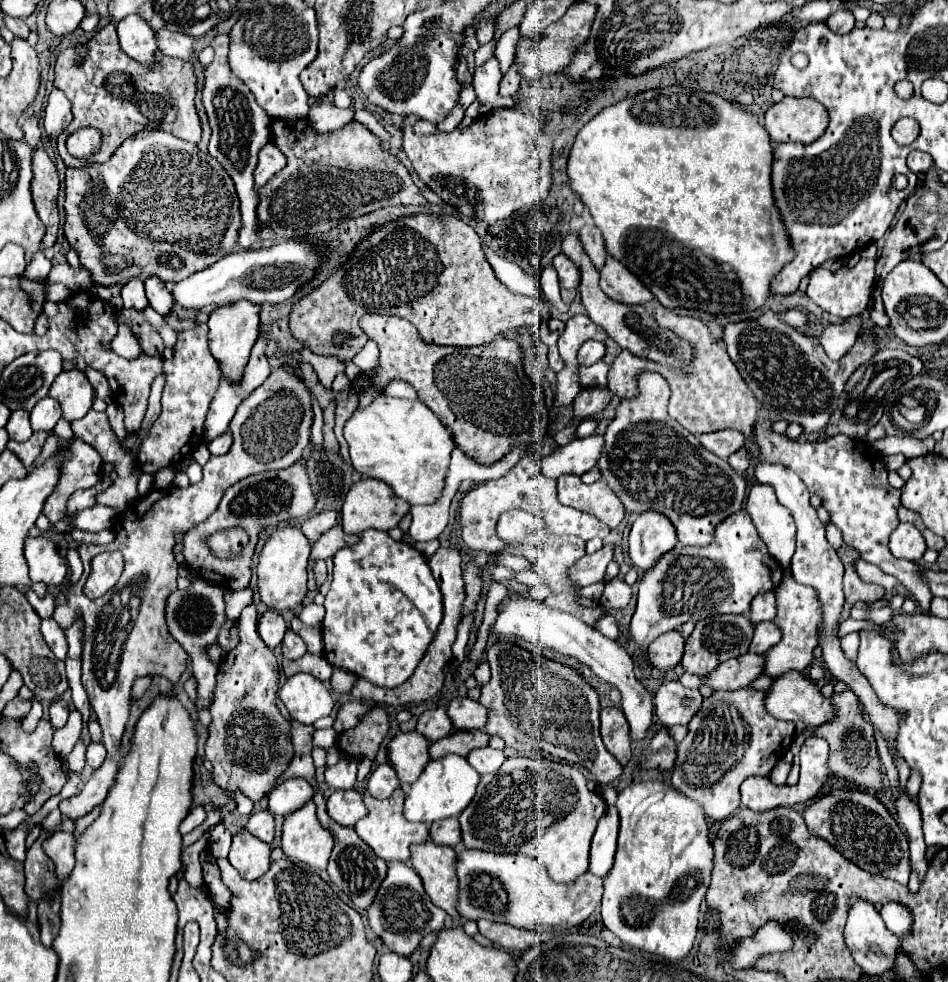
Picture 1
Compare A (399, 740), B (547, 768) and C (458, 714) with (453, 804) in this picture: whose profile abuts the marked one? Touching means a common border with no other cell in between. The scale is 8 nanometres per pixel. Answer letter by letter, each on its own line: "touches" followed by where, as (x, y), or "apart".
A: touches (419, 775)
B: touches (472, 797)
C: apart

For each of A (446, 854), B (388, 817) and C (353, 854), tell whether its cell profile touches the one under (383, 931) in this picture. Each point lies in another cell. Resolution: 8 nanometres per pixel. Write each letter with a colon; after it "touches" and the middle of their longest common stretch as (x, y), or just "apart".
A: touches (425, 890)
B: touches (398, 861)
C: touches (379, 886)

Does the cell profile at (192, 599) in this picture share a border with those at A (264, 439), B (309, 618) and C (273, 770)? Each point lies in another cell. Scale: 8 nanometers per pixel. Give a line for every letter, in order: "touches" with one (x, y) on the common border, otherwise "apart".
A: touches (167, 626)
B: apart
C: touches (215, 687)

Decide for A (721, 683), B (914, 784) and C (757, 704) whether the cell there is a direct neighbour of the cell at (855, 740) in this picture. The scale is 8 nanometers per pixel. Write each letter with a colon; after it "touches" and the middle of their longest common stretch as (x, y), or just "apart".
A: apart
B: apart
C: touches (791, 741)

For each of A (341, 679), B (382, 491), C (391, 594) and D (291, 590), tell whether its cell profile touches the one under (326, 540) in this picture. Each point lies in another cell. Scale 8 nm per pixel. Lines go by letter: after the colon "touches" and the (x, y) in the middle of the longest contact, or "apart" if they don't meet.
A: apart
B: touches (342, 529)
C: touches (339, 550)
D: touches (310, 550)

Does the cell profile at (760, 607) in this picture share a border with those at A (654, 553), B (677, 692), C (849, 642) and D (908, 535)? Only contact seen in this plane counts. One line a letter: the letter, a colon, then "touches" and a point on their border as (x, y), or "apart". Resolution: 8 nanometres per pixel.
A: apart
B: apart
C: apart
D: apart

